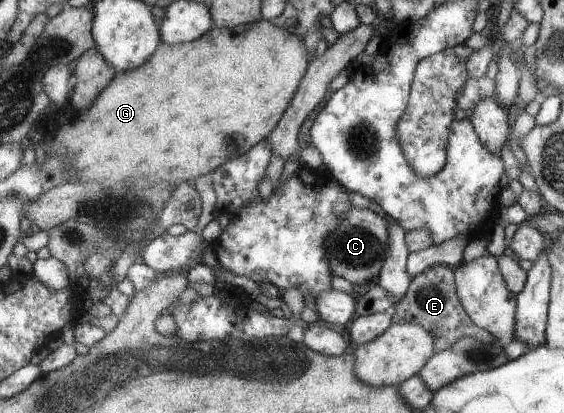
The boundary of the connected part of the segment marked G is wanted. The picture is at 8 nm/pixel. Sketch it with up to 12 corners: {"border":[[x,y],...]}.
{"border":[[266,19],[161,42],[60,127],[72,183],[190,182],[308,71]]}

